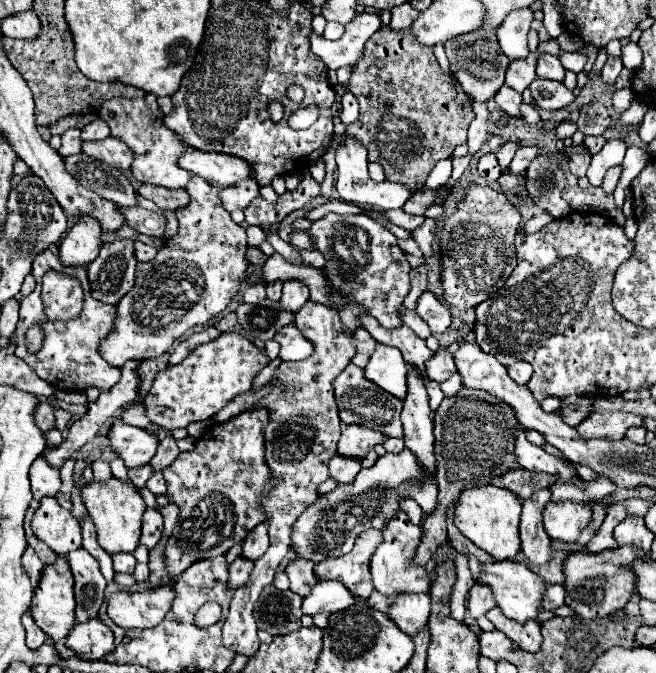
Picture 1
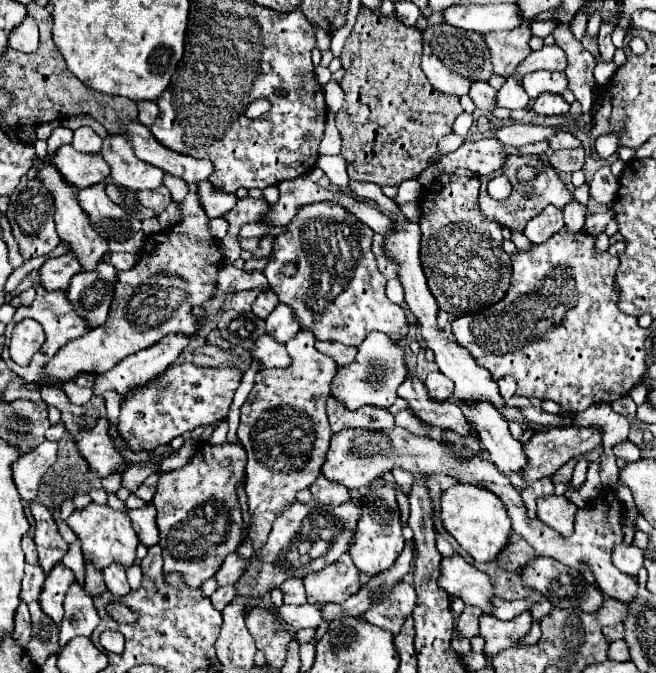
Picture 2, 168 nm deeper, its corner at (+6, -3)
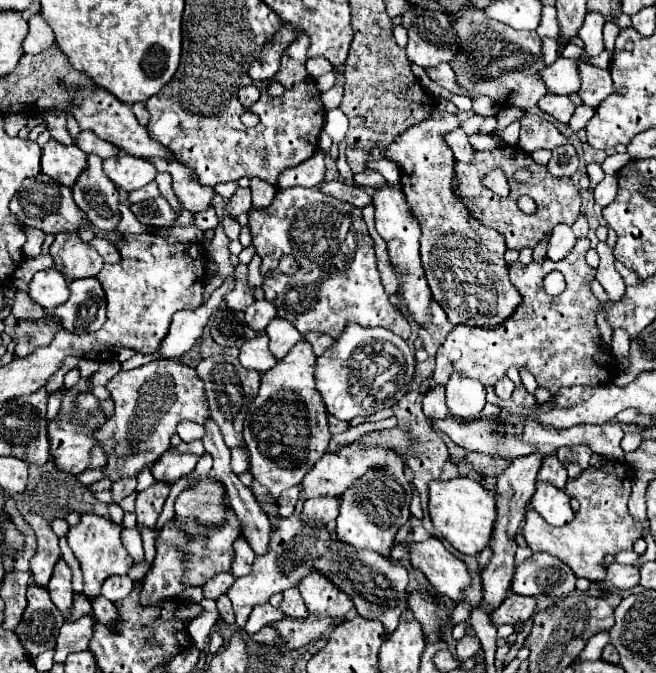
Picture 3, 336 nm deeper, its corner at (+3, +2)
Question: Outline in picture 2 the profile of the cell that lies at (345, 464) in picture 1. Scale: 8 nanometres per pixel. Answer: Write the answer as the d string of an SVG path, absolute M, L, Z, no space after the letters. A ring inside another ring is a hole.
M319 475L313 483L313 487L309 487L313 493L313 499L325 505L339 505L345 503L349 499L349 489L343 483L335 483L329 481L325 475Z

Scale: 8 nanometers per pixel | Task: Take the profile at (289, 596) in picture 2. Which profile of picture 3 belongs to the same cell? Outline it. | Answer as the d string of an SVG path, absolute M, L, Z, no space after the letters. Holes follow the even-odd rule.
M298 588L292 590L284 590L284 600L280 604L280 612L284 614L284 618L294 618L294 620L304 620L308 616L308 610L300 598Z

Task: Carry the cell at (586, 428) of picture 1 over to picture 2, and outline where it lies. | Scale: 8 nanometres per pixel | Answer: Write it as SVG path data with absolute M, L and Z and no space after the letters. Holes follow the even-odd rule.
M553 427L553 429L543 429L537 431L531 441L525 445L525 453L529 455L529 467L525 467L523 475L527 485L541 479L541 477L551 477L559 467L563 467L569 459L581 459L585 453L599 449L603 445L603 433L597 427Z

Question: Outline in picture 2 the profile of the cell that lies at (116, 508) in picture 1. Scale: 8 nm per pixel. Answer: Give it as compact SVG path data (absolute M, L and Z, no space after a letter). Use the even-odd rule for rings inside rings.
M89 503L85 509L75 509L73 515L67 519L69 527L81 539L83 557L93 561L97 567L107 567L111 563L123 563L125 567L133 565L135 549L137 549L137 533L131 527L129 511L119 511L109 505Z

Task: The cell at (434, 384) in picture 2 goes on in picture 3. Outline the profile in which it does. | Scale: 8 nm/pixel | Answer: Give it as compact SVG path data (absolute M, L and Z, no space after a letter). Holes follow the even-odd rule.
M438 386L438 388L432 388L430 392L426 392L422 412L428 420L444 420L448 416L448 408L444 402L444 388Z

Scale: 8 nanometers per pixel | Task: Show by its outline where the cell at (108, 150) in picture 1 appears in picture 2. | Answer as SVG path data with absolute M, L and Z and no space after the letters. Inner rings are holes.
M71 145L59 147L51 163L61 171L61 175L65 175L65 179L69 179L69 183L75 183L75 187L89 187L109 177L109 163L101 153L87 155Z

